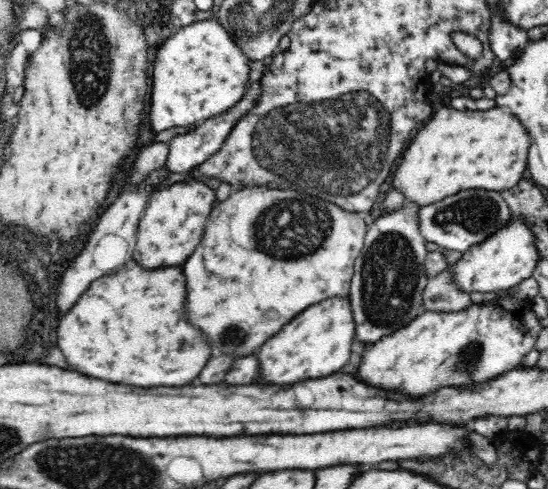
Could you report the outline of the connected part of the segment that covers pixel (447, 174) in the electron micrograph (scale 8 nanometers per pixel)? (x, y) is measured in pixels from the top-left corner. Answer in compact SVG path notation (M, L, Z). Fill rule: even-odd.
M451 106L442 107L423 125L423 128L415 134L415 138L411 140L411 144L407 146L407 150L403 152L403 158L393 174L393 190L399 190L400 194L403 194L406 204L413 206L417 204L420 208L427 206L427 204L435 204L451 194L457 194L461 190L472 190L472 189L482 189L491 190L501 193L505 190L513 189L524 177L527 175L527 150L529 150L529 135L525 133L525 127L519 123L519 120L515 119L509 110L504 107L495 107L486 111L460 111Z

